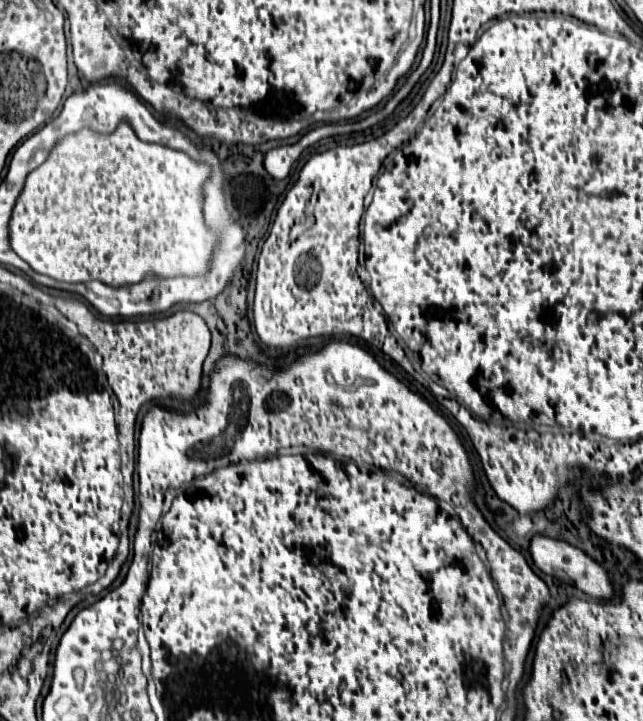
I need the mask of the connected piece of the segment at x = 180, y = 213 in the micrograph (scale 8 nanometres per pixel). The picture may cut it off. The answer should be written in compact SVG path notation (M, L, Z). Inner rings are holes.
M127 121L109 135L81 129L57 141L47 161L27 175L9 221L9 245L33 271L65 283L99 279L109 287L127 287L145 277L205 277L217 251L217 233L203 217L203 185L209 177L211 165L169 147L143 143ZM85 171L93 173L91 183Z

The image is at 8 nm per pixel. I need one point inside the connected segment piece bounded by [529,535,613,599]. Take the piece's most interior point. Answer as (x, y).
(556, 558)

